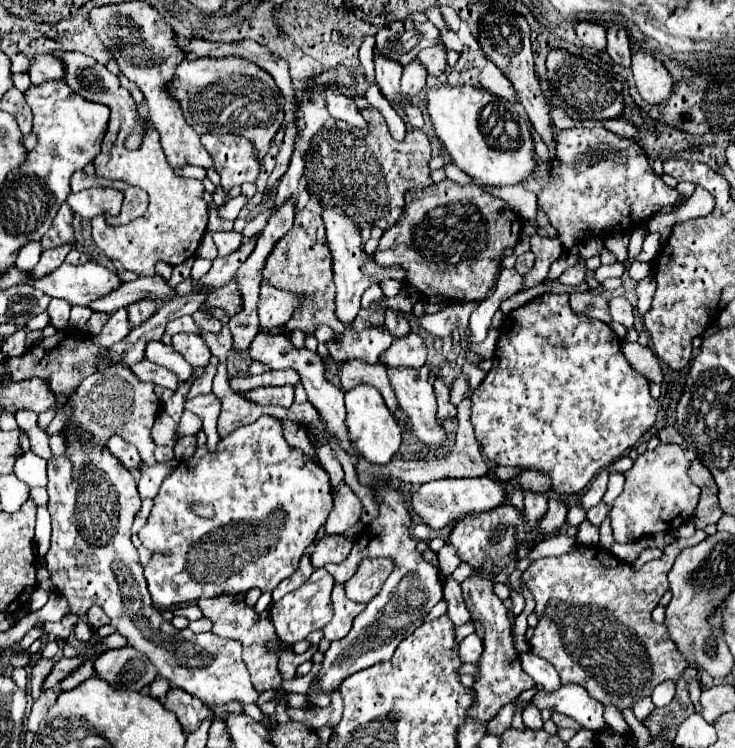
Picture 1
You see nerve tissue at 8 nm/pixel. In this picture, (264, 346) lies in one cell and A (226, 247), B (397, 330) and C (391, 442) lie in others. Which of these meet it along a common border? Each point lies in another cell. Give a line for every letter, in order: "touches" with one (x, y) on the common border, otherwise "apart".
A: apart
B: apart
C: touches (346, 426)

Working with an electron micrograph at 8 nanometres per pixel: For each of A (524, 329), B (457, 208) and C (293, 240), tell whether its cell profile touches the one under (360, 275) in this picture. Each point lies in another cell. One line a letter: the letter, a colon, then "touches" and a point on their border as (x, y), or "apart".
A: apart
B: touches (389, 266)
C: touches (333, 279)

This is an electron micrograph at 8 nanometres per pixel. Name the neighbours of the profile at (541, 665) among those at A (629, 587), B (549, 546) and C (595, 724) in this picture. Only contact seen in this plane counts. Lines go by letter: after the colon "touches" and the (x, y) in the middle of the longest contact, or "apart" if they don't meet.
A: touches (548, 662)
B: apart
C: touches (553, 690)

